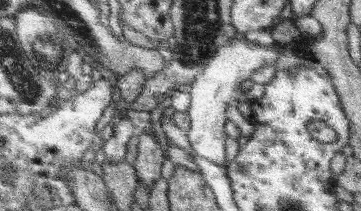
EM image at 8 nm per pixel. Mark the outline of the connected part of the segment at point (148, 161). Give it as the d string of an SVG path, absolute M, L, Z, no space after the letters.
M152 126L149 132L137 133L140 142L138 144L138 158L134 160L133 168L139 181L152 188L155 180L161 177L160 169L162 169L165 156L158 141L152 137L155 134Z

